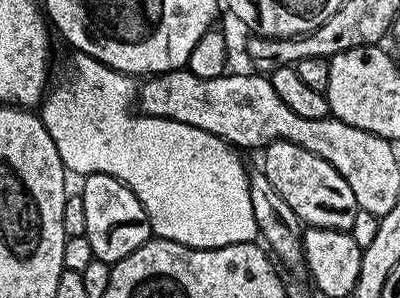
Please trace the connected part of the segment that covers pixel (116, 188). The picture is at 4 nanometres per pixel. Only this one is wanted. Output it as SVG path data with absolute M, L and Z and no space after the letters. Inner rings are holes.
M88 175L82 183L81 194L85 201L86 236L89 245L93 245L95 258L114 265L117 261L129 257L129 253L141 249L141 245L145 245L148 239L152 238L151 222L145 213L145 205L141 205L138 197L120 179L114 179L111 175Z

